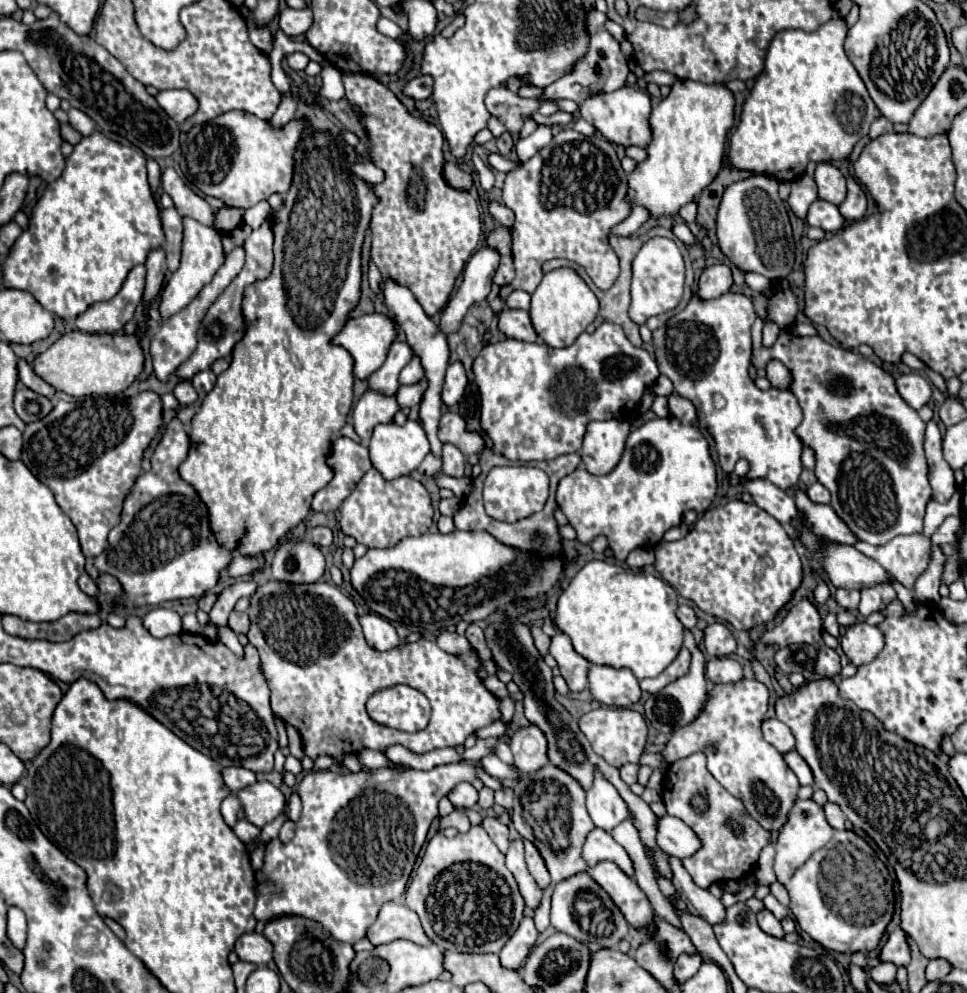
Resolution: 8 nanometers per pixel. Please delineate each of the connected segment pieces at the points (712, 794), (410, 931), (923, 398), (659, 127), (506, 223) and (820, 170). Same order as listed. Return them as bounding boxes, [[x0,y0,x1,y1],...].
[[662,753,770,889],[368,901,430,945],[896,373,930,409],[628,79,734,219],[488,201,514,227],[814,163,846,205]]

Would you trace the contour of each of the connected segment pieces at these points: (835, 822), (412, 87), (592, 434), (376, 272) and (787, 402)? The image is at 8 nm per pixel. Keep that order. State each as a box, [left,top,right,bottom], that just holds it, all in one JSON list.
[[824,803,846,829],[404,75,432,99],[580,419,630,475],[368,259,382,291],[654,293,804,491]]

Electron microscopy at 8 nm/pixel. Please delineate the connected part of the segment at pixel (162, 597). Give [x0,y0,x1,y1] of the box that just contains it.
[94,421,232,609]

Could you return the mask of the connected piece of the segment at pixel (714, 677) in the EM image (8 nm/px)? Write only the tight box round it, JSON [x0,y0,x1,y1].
[706,657,742,683]

